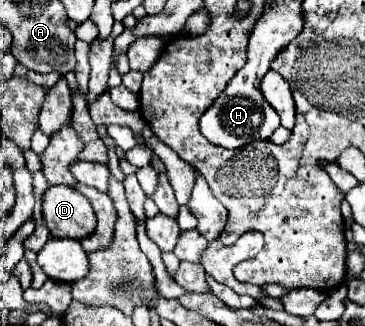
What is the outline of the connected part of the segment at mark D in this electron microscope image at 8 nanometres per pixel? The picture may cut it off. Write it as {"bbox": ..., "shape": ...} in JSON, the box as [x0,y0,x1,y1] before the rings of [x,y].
{"bbox":[44,186,96,240],"shape":[[[50,186],[44,194],[44,222],[54,238],[84,240],[96,230],[96,214],[90,202],[68,186]]]}

